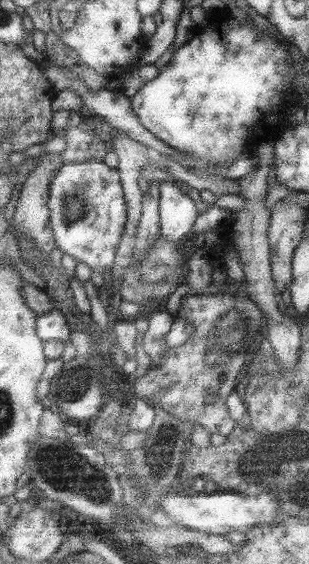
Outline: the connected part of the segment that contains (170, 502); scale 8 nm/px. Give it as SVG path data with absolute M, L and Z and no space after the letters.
M216 491L210 494L197 492L195 495L181 495L180 493L170 492L161 501L161 508L171 518L175 518L175 522L179 522L181 526L189 530L224 536L227 532L245 533L256 524L268 525L277 516L277 502L277 498L270 494L247 496Z

